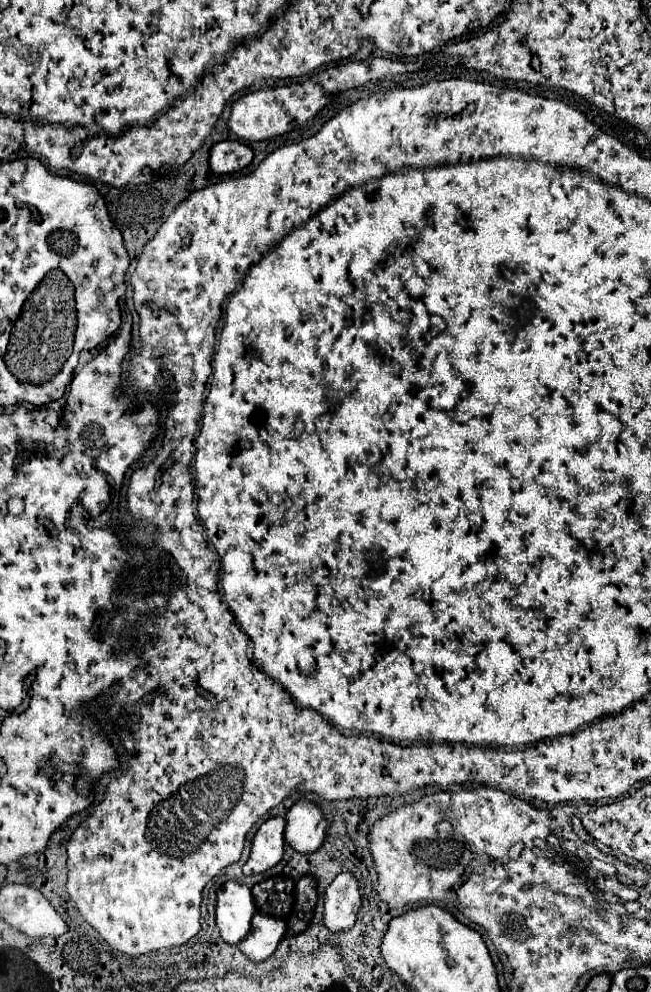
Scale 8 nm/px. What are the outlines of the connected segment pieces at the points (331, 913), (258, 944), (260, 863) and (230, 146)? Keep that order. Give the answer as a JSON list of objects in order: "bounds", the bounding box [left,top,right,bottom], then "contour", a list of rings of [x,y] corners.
[{"bounds":[323,873,361,933],"contour":[[[341,873],[325,891],[323,923],[331,933],[347,931],[355,925],[357,911],[361,907],[361,895],[357,881],[351,873]]]},{"bounds":[239,913,287,963],"contour":[[[257,913],[251,921],[251,933],[247,933],[243,941],[239,941],[239,949],[247,959],[255,963],[265,961],[269,955],[273,955],[285,931],[287,925],[281,919]]]},{"bounds":[243,817,285,875],"contour":[[[273,817],[259,827],[259,831],[253,837],[251,855],[243,865],[245,875],[265,873],[267,869],[275,867],[281,861],[285,847],[283,829],[285,829],[285,817]]]},{"bounds":[209,141,253,173],"contour":[[[221,141],[211,147],[209,165],[215,173],[235,173],[253,161],[253,151],[241,141]]]}]

